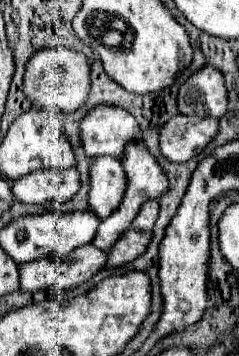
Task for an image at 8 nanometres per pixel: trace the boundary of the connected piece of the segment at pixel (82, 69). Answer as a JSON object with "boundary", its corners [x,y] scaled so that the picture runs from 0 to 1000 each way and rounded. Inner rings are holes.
{"boundary":[[[276,132],[167,138],[134,154],[100,205],[100,267],[151,306],[251,306],[301,317],[360,289],[377,261],[377,177],[368,160],[335,143]]]}

